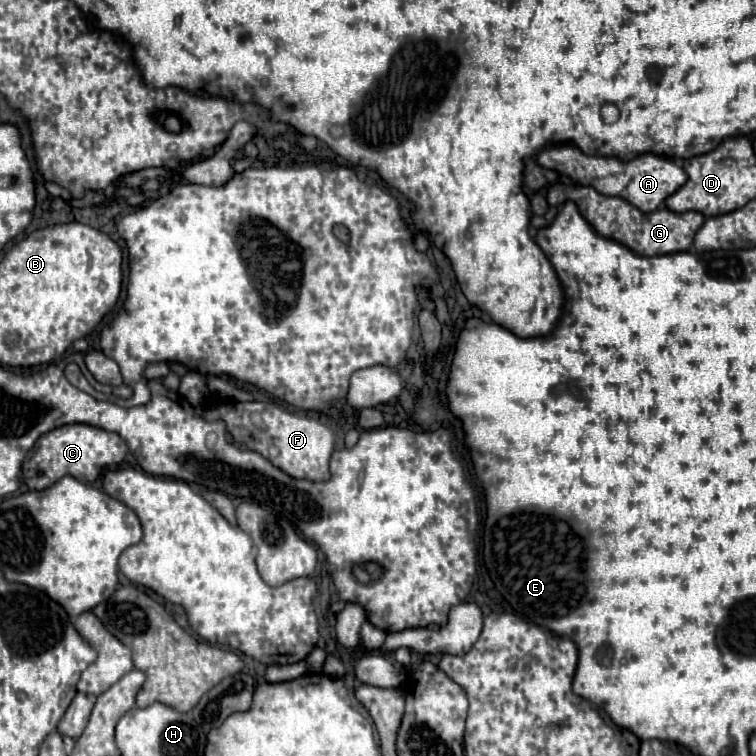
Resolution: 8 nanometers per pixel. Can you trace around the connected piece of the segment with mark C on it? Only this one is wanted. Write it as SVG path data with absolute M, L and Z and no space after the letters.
M69 424L55 428L39 438L31 456L27 456L23 462L23 478L31 490L45 490L67 474L81 482L95 482L107 466L123 462L125 454L127 444L119 434L89 424Z

